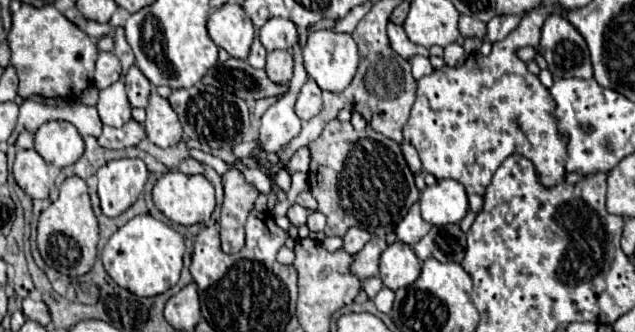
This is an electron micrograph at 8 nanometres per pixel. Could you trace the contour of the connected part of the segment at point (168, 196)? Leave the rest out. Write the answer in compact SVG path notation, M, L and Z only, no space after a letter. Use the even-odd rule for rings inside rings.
M169 170L153 186L153 202L171 222L191 226L211 218L215 210L215 190L203 174L183 174L179 170Z

